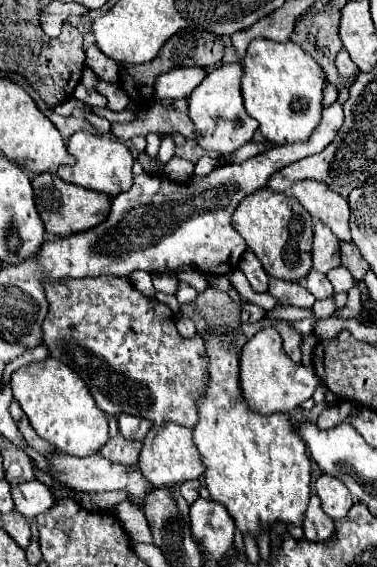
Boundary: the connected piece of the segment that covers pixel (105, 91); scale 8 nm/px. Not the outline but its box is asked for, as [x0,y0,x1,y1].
[97,80,129,112]

